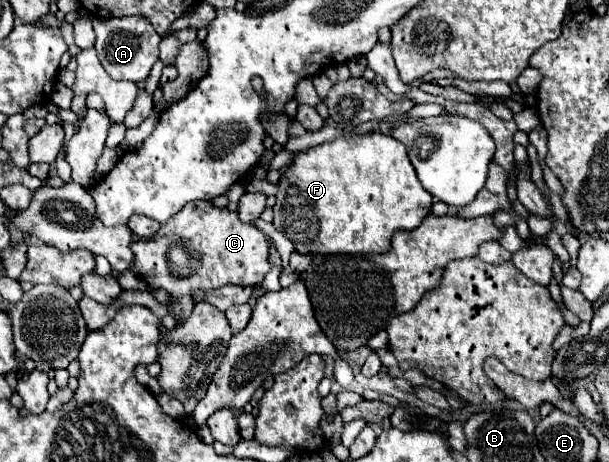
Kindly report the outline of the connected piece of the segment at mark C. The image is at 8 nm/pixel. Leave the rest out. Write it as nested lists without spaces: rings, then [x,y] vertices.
[[[205,201],[189,203],[187,207],[183,207],[183,211],[179,211],[167,223],[161,225],[161,229],[157,231],[157,239],[155,235],[151,239],[137,239],[131,243],[131,251],[135,253],[133,273],[141,277],[151,289],[165,289],[175,297],[175,301],[167,307],[173,315],[183,317],[179,323],[183,323],[185,317],[191,315],[195,305],[191,295],[195,291],[211,291],[223,285],[261,285],[265,273],[271,269],[269,241],[265,233],[253,223],[243,223],[235,211],[219,209]]]

